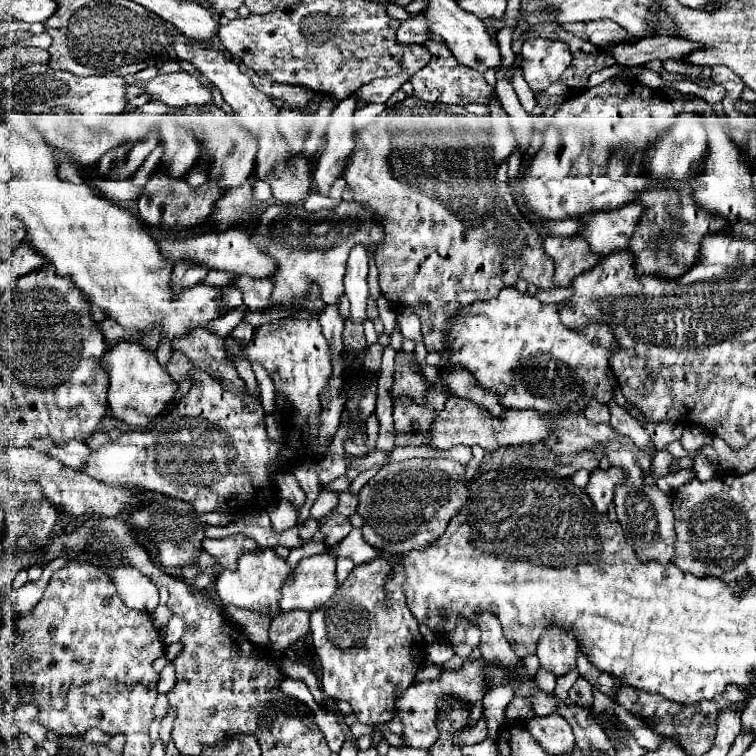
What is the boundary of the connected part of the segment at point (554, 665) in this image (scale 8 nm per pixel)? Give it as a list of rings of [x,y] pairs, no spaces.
[[[549,625],[537,643],[537,657],[543,669],[553,671],[555,675],[565,675],[575,667],[577,639],[573,631],[559,629],[557,625]]]

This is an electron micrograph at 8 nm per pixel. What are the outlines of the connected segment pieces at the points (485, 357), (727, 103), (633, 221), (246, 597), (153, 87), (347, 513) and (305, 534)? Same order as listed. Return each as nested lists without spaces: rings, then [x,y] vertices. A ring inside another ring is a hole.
[[[513,287],[503,289],[499,297],[491,301],[476,301],[461,309],[455,325],[447,331],[447,349],[451,351],[449,365],[467,367],[479,385],[493,391],[505,407],[511,409],[535,409],[539,413],[583,413],[587,403],[595,397],[599,383],[599,403],[607,405],[613,399],[613,389],[617,385],[615,375],[609,375],[609,357],[617,347],[611,327],[589,325],[583,331],[573,331],[565,327],[559,319],[559,305],[547,305],[531,295],[523,295]]]
[[[729,75],[729,79],[725,77],[725,81],[721,81],[721,85],[725,87],[725,99],[723,99],[721,103],[723,103],[725,113],[731,115],[731,105],[733,105],[735,99],[739,99],[739,95],[743,93],[743,87],[745,87],[745,85],[743,85],[741,79],[737,79],[735,75]]]
[[[635,203],[623,209],[613,209],[611,213],[585,213],[581,215],[585,227],[579,233],[587,237],[591,249],[599,255],[609,255],[615,251],[627,251],[629,239],[639,223],[645,205]]]
[[[259,549],[257,553],[245,553],[239,559],[239,569],[235,573],[227,573],[227,569],[221,569],[215,583],[217,583],[217,593],[225,605],[235,605],[247,611],[259,611],[277,617],[281,613],[279,607],[281,587],[285,583],[291,583],[291,577],[293,569],[287,565],[285,559],[281,559],[271,549]]]
[[[187,71],[161,75],[155,77],[153,81],[143,81],[141,85],[145,87],[145,93],[151,95],[153,101],[163,101],[171,107],[213,103],[211,89]]]
[[[337,493],[339,495],[339,503],[337,507],[333,509],[333,513],[339,513],[343,517],[351,517],[353,513],[357,513],[357,503],[359,503],[359,497],[353,495],[353,493]]]
[[[313,517],[301,519],[301,527],[299,527],[299,539],[301,539],[303,543],[311,541],[311,539],[313,539],[313,535],[315,535],[315,531],[319,529],[319,525],[321,525],[321,519],[313,519]]]

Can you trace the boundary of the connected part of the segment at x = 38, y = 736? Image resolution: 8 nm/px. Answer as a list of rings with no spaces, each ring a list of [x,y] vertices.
[[[21,705],[13,711],[13,715],[15,715],[15,725],[21,733],[29,735],[37,745],[41,745],[45,741],[47,729],[37,719],[37,715],[39,715],[37,705]]]

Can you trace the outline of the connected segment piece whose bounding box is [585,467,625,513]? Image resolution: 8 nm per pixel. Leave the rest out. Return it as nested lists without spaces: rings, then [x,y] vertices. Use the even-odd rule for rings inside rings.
[[[609,467],[607,471],[599,469],[595,473],[591,473],[591,479],[585,487],[589,499],[593,501],[597,513],[605,513],[609,503],[613,501],[613,491],[615,491],[615,485],[617,483],[623,483],[625,481],[625,475],[623,475],[623,469],[619,467]]]

